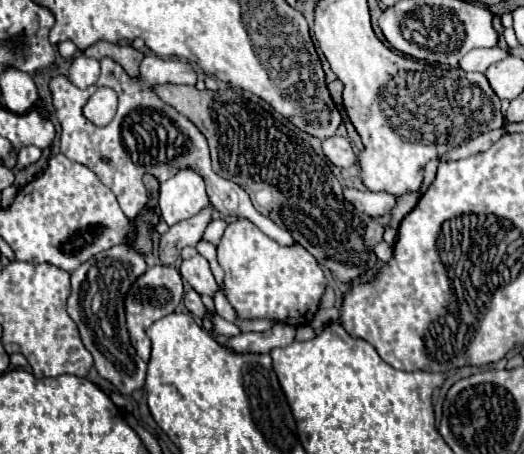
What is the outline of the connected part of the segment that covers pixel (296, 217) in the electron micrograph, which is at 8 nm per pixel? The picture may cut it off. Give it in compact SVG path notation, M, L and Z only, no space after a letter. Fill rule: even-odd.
M158 84L154 86L152 92L158 94L162 102L174 106L180 114L184 114L206 136L214 172L242 186L260 214L268 216L280 228L288 230L298 244L302 244L320 264L324 264L342 282L354 282L360 278L368 278L378 268L378 258L374 256L374 244L382 240L382 234L386 228L396 228L400 220L416 206L420 198L420 190L398 196L396 206L392 210L392 220L388 224L376 224L374 218L358 212L350 202L344 202L342 186L332 174L330 166L312 150L312 146L306 140L302 140L296 134L296 128L288 120L250 102L248 98L242 96L238 88L228 86L228 88L218 88L216 92L212 90L200 92L196 86Z

